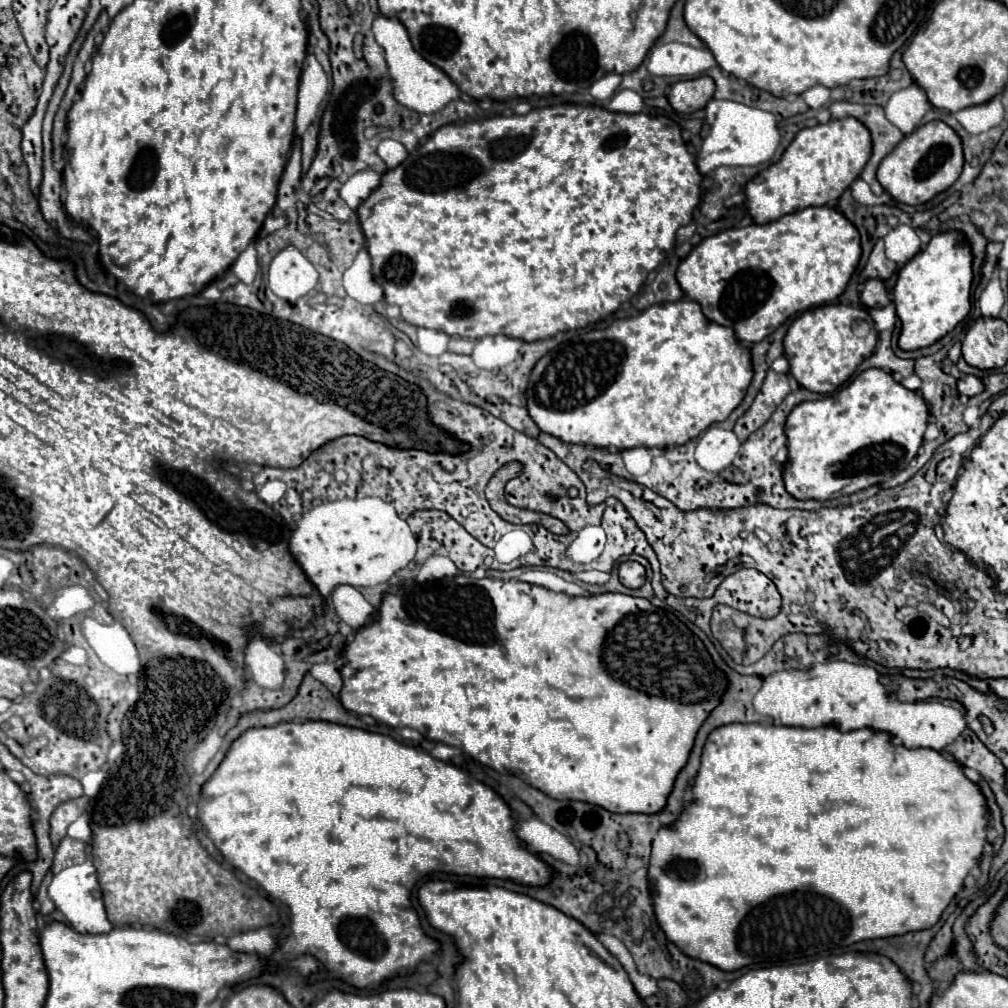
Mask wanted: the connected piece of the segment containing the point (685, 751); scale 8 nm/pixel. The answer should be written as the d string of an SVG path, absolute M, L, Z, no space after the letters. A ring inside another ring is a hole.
M453 576L453 578L445 578L445 580L433 580L433 582L405 582L401 584L399 588L393 588L391 592L387 592L383 596L383 602L381 602L381 608L379 608L379 616L381 620L379 622L371 622L369 626L363 626L355 632L355 638L347 644L345 652L343 652L343 658L347 660L347 664L341 668L341 676L343 676L343 690L339 694L339 700L341 704L355 712L355 714L369 714L373 716L377 722L383 722L387 726L393 726L393 728L401 728L401 726L407 726L407 728L415 728L423 734L423 728L425 728L425 736L431 738L431 740L437 740L437 742L445 742L445 744L451 744L451 746L457 746L461 748L463 752L471 754L475 760L479 760L481 764L485 766L491 766L493 770L497 772L503 772L503 774L515 774L515 776L521 776L521 780L525 780L529 786L533 788L539 788L541 792L545 792L547 796L555 798L555 800L581 800L581 802L589 802L589 804L595 804L595 806L601 806L609 812L615 812L615 814L629 814L629 812L637 812L637 814L657 814L661 812L665 806L667 806L667 798L669 794L673 792L673 784L675 784L675 778L677 774L681 772L681 768L687 764L689 760L689 754L691 754L691 748L693 748L693 742L695 742L695 736L701 728L701 724L709 718L709 714L721 704L727 688L729 688L729 680L725 676L723 670L719 670L715 664L713 664L713 658L711 654L707 652L705 644L671 612L671 610L663 610L663 608L657 608L653 606L649 600L645 598L635 598L635 596L627 596L627 594L599 594L599 596L587 596L587 598L571 598L567 594L557 594L557 592L551 592L551 590L545 590L545 588L539 588L539 586L531 586L531 584L525 584L525 582L517 582L517 580L495 580L495 578L483 578L483 580L477 580L477 578L471 578L471 576Z

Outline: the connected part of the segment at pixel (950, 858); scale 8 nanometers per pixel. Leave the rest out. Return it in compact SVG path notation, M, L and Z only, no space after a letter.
M727 724L715 728L703 748L691 804L685 808L677 824L663 828L653 840L649 880L653 886L655 916L667 938L687 956L731 972L751 964L781 966L811 962L831 956L835 948L847 948L861 940L901 936L935 926L949 902L963 888L971 868L977 866L983 856L989 828L985 818L987 802L981 788L963 774L957 760L947 758L937 750L909 750L905 746L895 746L891 738L893 736L889 732L879 732L873 728L859 728L851 732L841 732L835 726L787 728L765 724Z

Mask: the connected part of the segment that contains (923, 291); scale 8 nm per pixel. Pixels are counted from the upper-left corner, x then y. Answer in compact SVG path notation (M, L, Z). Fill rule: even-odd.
M945 232L931 238L925 250L921 250L909 264L905 264L893 286L893 304L897 318L901 320L899 348L905 352L931 346L945 334L949 334L971 310L971 248L959 232Z

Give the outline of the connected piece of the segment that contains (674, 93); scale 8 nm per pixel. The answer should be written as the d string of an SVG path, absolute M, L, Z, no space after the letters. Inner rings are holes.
M701 76L695 80L681 80L671 86L667 96L669 104L681 114L693 114L713 98L715 82L709 76Z

